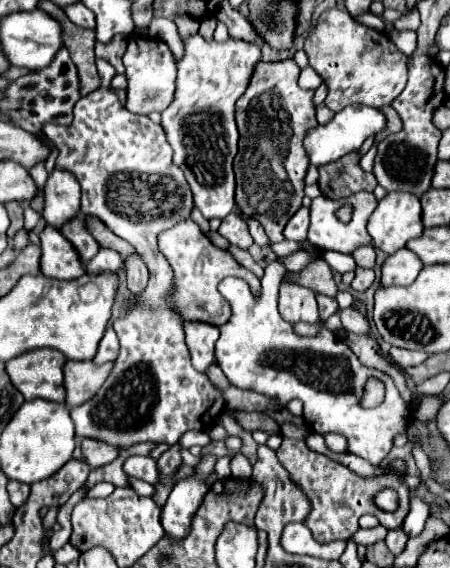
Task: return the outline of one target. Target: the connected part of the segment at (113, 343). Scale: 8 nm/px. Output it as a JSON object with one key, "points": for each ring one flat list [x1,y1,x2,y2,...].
{"points":[[108,325,100,345,98,345,98,353,96,357,92,359,96,365,102,365,102,363,108,363,108,361,116,361,118,357,118,351,120,351,120,343,118,343,118,337,116,337,116,331,112,329,112,325]]}

